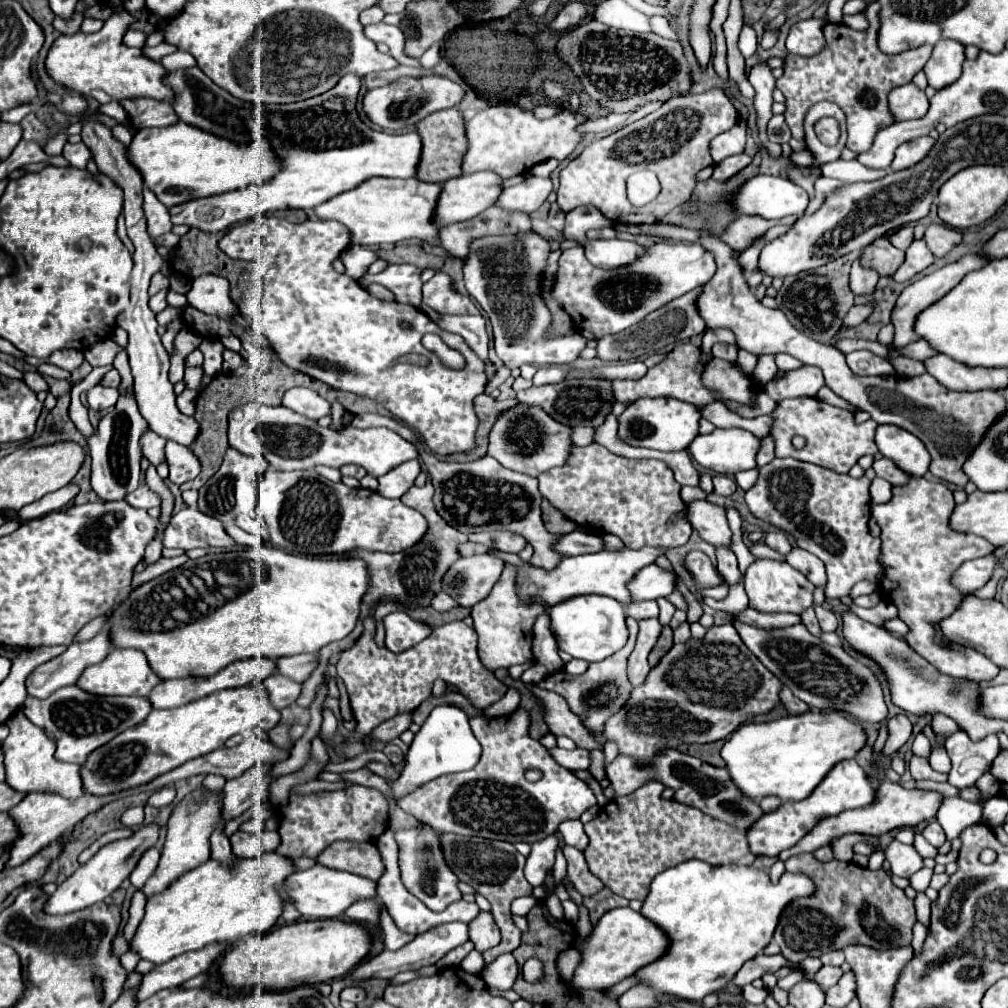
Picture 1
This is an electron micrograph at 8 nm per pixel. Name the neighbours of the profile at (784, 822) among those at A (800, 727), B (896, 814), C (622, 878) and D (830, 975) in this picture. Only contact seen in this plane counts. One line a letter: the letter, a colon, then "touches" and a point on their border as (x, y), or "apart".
A: touches (819, 783)
B: touches (821, 820)
C: touches (748, 845)
D: apart

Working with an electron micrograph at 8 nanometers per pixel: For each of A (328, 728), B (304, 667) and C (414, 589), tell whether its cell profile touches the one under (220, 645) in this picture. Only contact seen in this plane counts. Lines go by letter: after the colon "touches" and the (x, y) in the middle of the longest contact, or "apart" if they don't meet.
A: apart
B: touches (296, 654)
C: touches (366, 565)

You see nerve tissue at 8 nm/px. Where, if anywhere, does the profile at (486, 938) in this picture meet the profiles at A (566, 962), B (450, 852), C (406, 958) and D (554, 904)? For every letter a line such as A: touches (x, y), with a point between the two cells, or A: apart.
A: apart
B: touches (499, 930)
C: touches (468, 931)
D: apart

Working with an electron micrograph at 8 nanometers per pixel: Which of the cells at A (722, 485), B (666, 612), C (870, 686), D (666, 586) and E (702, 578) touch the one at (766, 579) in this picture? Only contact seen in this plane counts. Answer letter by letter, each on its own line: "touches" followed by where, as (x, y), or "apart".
A: apart
B: apart
C: touches (771, 612)
D: apart
E: apart

